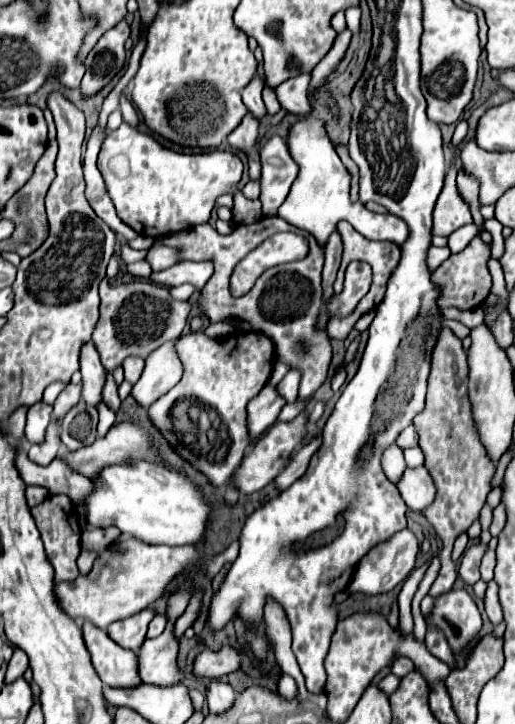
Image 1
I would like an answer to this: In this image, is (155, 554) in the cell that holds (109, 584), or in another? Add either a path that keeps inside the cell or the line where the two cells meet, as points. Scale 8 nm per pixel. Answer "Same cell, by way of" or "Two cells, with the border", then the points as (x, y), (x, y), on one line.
Same cell, by way of (143, 573)

